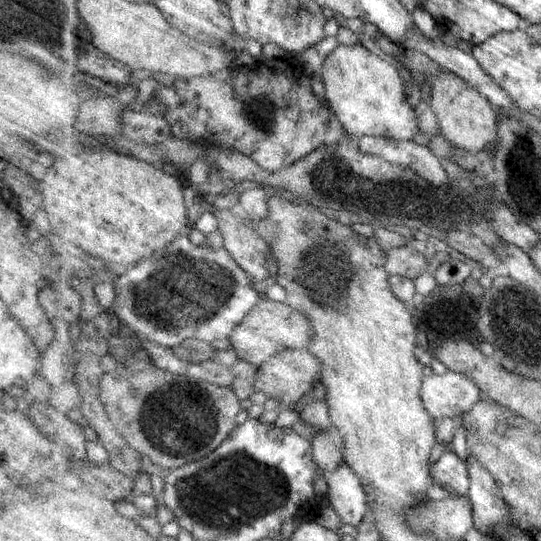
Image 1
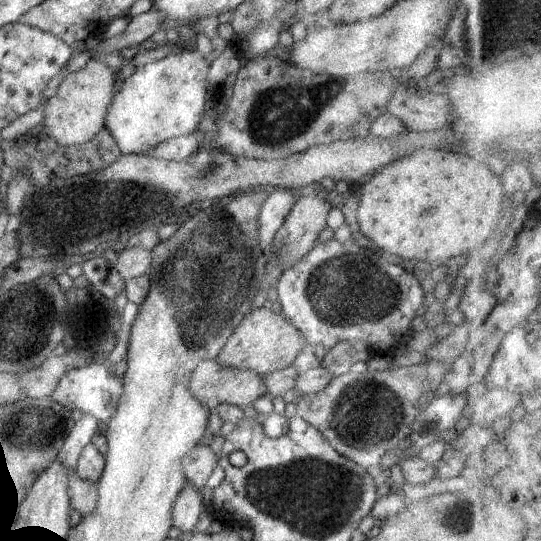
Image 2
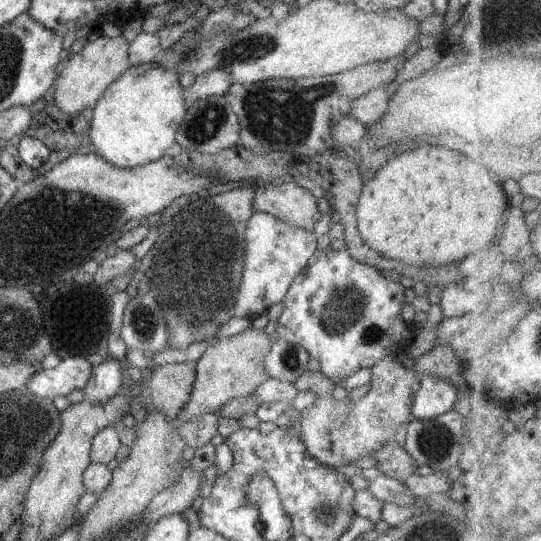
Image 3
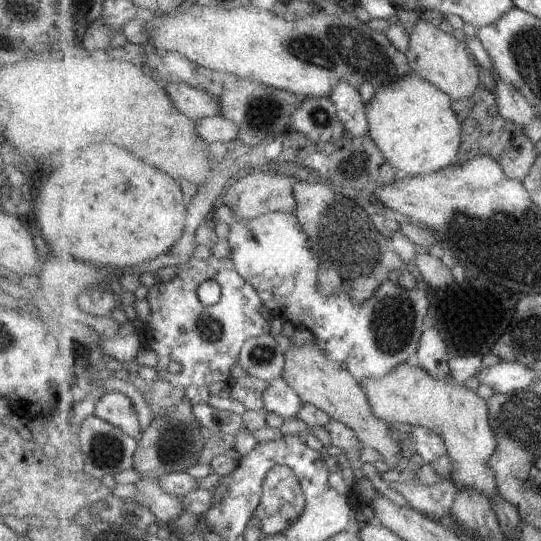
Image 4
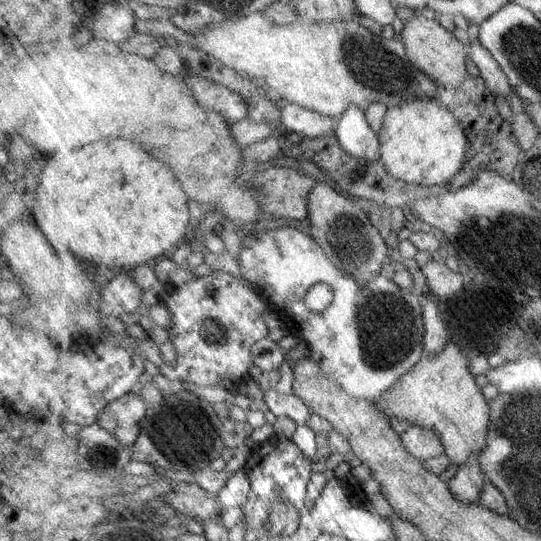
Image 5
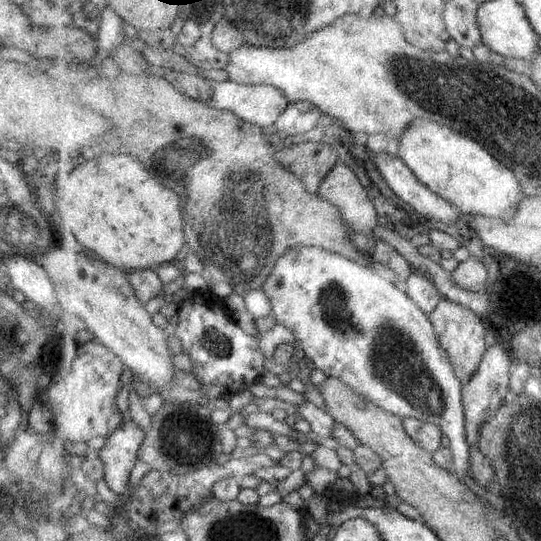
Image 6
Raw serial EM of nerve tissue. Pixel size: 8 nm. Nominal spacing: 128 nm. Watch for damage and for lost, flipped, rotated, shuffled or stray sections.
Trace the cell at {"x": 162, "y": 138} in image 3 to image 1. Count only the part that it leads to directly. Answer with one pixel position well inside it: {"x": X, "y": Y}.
{"x": 371, "y": 97}

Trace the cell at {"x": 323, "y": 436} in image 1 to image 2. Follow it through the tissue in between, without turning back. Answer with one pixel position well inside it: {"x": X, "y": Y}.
{"x": 197, "y": 464}

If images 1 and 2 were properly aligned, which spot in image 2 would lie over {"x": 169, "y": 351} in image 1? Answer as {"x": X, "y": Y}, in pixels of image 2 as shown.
{"x": 373, "y": 348}

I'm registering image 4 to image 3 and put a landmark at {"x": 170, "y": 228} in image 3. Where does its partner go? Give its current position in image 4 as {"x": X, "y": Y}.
{"x": 370, "y": 228}

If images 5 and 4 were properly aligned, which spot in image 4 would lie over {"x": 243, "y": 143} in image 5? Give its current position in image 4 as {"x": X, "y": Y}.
{"x": 237, "y": 140}

